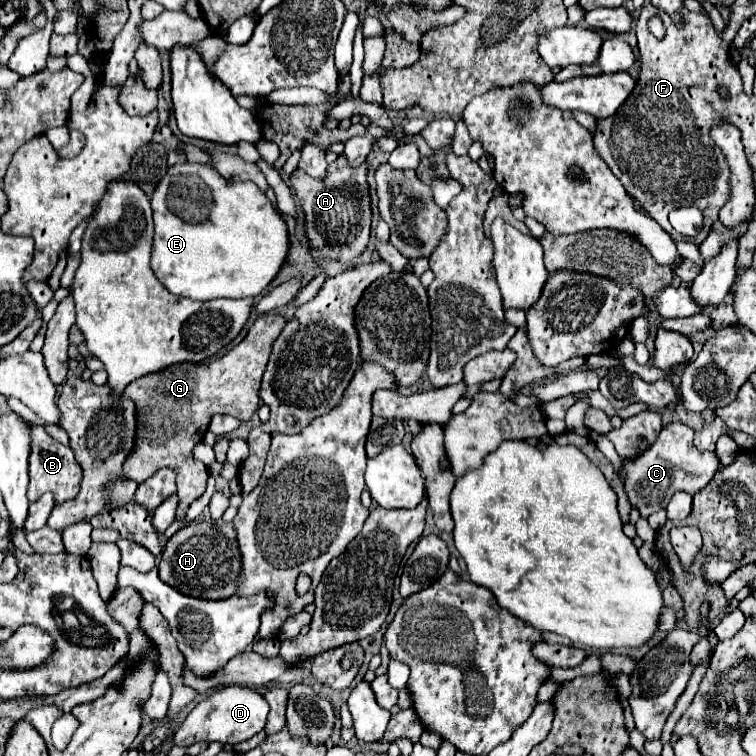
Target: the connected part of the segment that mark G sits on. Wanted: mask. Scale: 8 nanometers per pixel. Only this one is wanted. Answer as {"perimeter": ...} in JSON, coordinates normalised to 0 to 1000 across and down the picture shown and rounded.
{"perimeter":[[[344,417],[328,438],[328,443],[296,472],[278,480],[246,478],[225,483],[214,491],[196,493],[175,504],[164,515],[164,520],[180,530],[183,541],[180,594],[175,597],[175,602],[169,602],[164,612],[164,626],[169,634],[190,639],[196,631],[201,631],[201,626],[206,626],[214,618],[233,620],[234,656],[238,657],[233,687],[241,687],[251,665],[272,649],[275,620],[270,612],[254,607],[257,589],[267,583],[280,549],[317,549],[323,552],[323,560],[331,557],[331,552],[341,541],[344,501],[357,472],[360,451],[365,451],[376,430],[378,422],[373,417]]]}

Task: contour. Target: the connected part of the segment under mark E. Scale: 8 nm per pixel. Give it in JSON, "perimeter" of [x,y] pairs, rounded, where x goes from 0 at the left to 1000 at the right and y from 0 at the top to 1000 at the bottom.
{"perimeter":[[[233,216],[209,239],[198,271],[204,279],[204,319],[198,353],[209,372],[230,390],[257,398],[288,393],[339,393],[368,364],[381,337],[381,306],[373,284],[360,276],[357,263],[328,242],[304,242],[286,224],[267,216]]]}

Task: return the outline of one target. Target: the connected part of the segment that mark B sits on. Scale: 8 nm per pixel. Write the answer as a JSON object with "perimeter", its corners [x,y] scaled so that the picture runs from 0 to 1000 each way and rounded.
{"perimeter":[[[40,560],[40,607],[37,607],[37,618],[40,618],[40,639],[37,639],[37,663],[48,663],[56,652],[69,649],[74,655],[74,665],[85,665],[90,660],[98,660],[106,649],[106,636],[108,636],[108,618],[101,612],[98,599],[93,591],[79,589],[77,583],[71,583],[58,565]]]}

